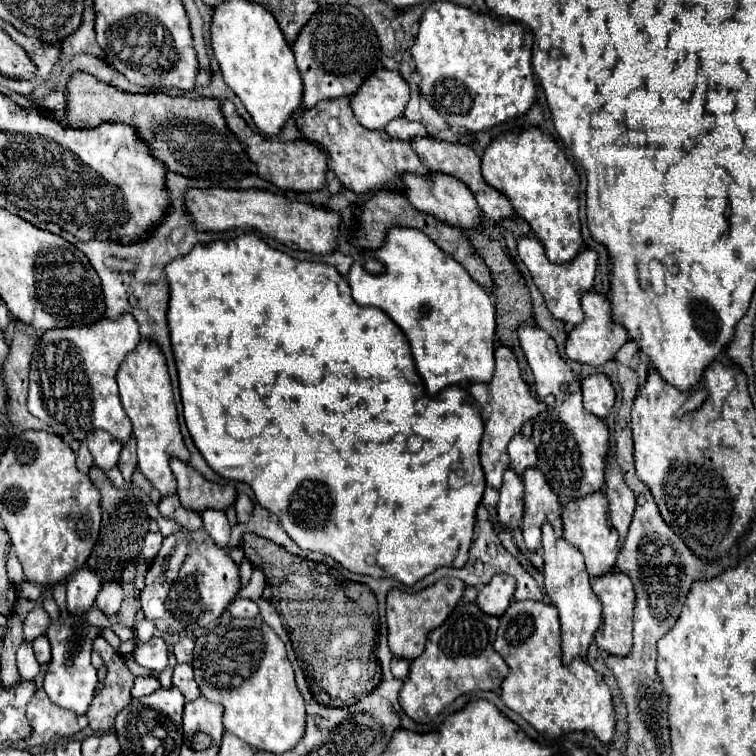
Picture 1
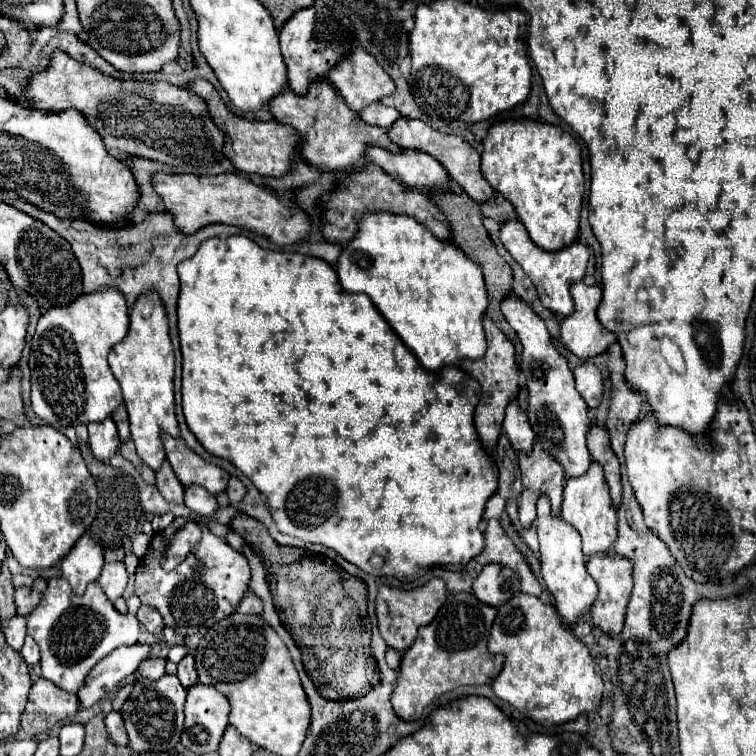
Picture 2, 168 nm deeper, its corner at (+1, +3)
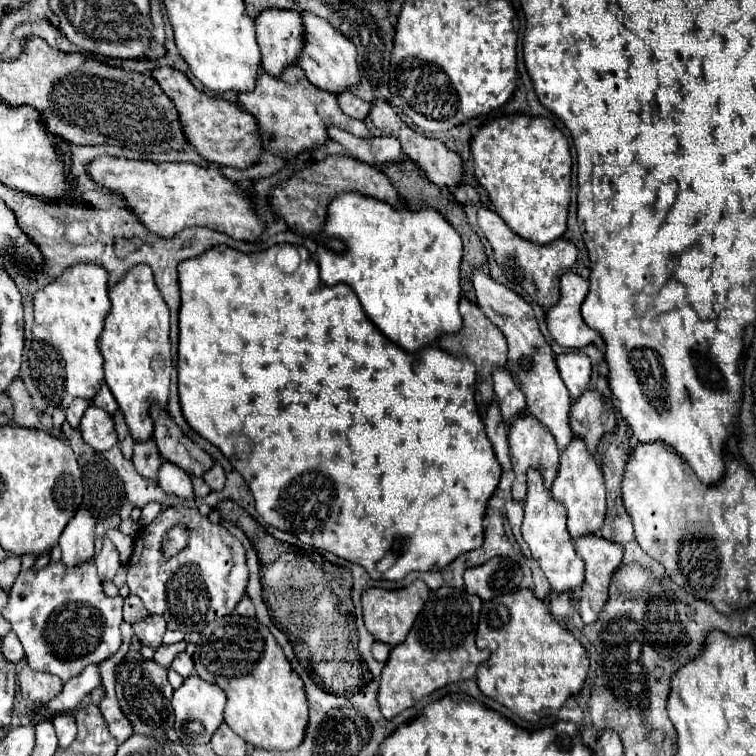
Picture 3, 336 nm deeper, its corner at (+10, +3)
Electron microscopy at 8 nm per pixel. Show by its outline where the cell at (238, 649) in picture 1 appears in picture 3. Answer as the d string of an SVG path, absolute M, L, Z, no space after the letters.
M226 615L218 621L212 621L200 633L192 659L198 677L212 681L226 693L228 703L224 709L224 721L246 743L268 751L290 751L302 743L308 723L308 701L304 685L302 679L292 671L288 659L282 653L282 647L276 643L266 625L258 623L256 619L244 619L240 615Z

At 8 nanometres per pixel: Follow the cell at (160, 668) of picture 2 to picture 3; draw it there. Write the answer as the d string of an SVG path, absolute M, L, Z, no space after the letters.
M180 641L180 643L174 643L174 645L162 645L156 653L154 653L154 661L158 661L164 669L170 669L170 663L172 659L186 649L186 643Z

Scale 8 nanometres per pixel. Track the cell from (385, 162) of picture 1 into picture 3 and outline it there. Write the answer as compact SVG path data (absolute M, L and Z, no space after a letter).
M298 65L286 67L286 73L280 79L262 73L262 77L258 77L254 93L240 93L238 99L242 109L256 117L264 139L264 149L282 159L290 159L304 151L320 147L326 139L330 139L328 125L336 125L358 137L368 137L368 127L364 125L364 121L354 121L346 117L338 105L338 99L314 87Z

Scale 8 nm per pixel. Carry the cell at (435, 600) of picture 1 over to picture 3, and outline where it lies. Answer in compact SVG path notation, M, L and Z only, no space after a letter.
M416 579L414 583L410 583L404 589L394 589L394 591L392 589L366 589L362 593L362 609L364 609L366 629L374 635L376 641L396 647L410 633L420 609L428 601L428 595L430 595L430 589L420 579Z

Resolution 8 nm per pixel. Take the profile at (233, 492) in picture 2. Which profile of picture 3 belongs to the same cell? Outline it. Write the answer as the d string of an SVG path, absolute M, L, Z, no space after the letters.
M216 463L206 475L204 475L204 481L212 487L212 491L222 491L224 485L226 485L226 475L224 475L224 469Z

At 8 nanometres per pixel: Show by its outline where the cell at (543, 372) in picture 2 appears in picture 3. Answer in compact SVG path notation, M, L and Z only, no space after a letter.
M474 271L472 283L480 309L504 333L508 341L508 371L516 381L516 385L526 395L526 405L528 405L526 413L534 415L554 435L556 445L564 451L574 439L568 419L572 399L568 395L566 385L560 379L552 349L538 329L538 321L534 317L532 306L506 285L496 283L486 271Z

